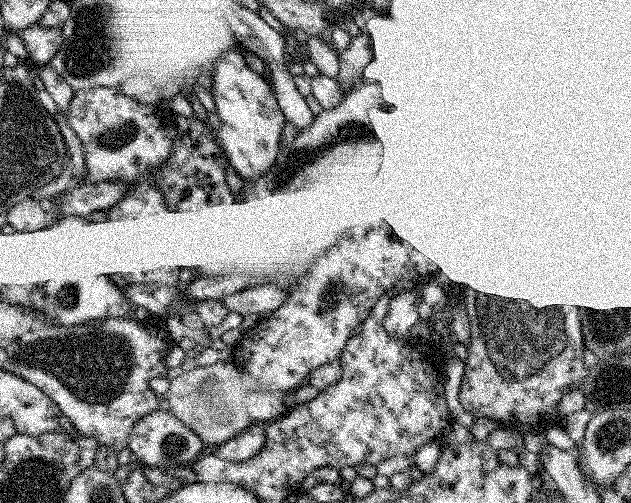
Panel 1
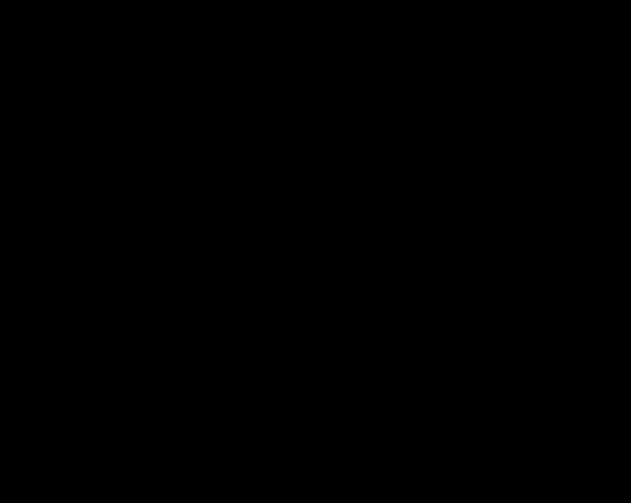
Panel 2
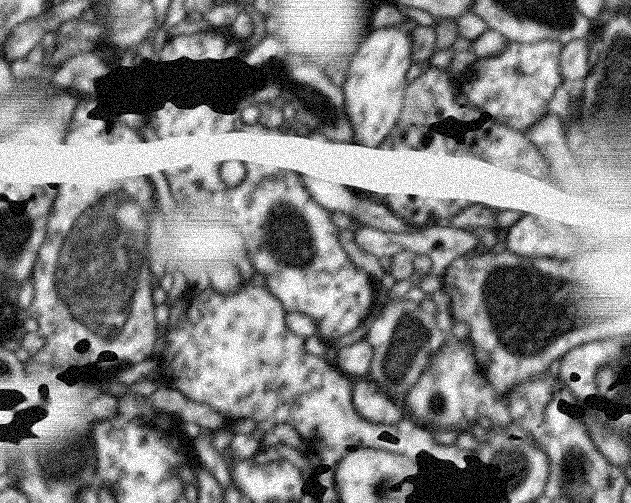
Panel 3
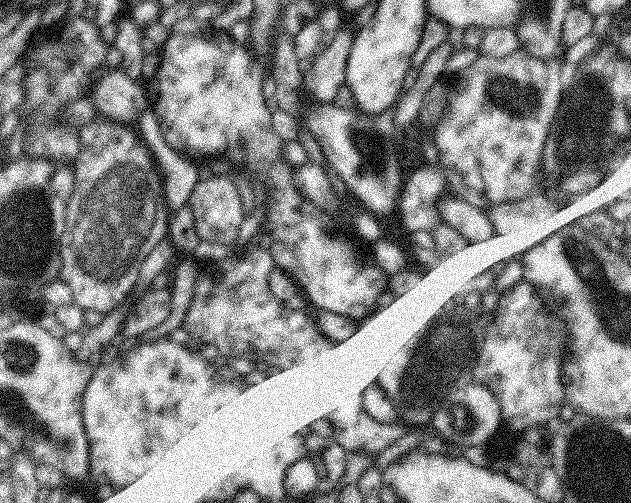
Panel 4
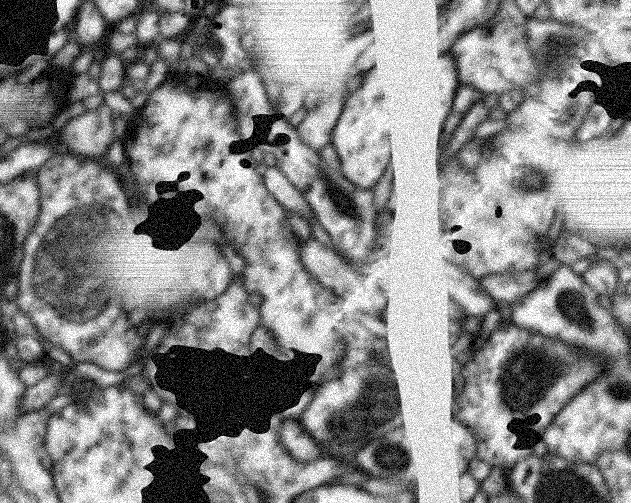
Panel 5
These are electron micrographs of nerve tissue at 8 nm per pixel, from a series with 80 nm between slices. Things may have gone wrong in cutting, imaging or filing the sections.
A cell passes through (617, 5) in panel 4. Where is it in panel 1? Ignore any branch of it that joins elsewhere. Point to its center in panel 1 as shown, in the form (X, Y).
(43, 43)

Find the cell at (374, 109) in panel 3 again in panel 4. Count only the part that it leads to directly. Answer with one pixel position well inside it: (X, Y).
(380, 53)

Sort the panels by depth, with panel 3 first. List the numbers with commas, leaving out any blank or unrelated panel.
3, 1, 5, 4

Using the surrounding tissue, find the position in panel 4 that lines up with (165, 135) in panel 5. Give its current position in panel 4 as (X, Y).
(178, 87)

